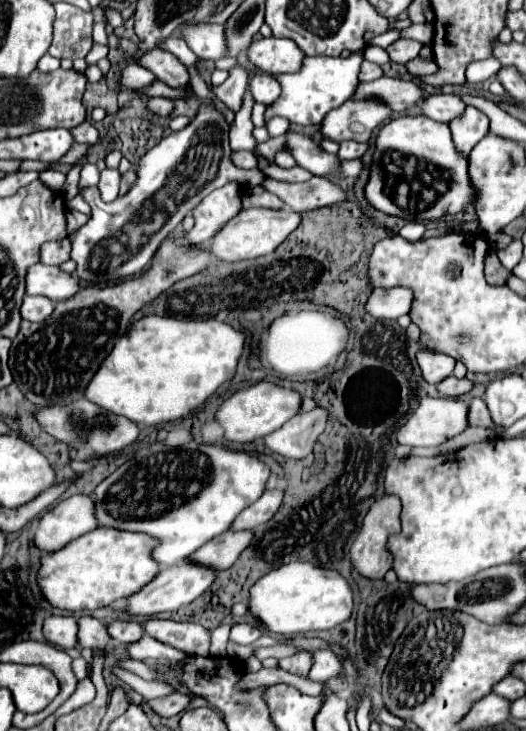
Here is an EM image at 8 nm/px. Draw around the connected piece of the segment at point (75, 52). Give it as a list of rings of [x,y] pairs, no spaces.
[[[56,3],[54,9],[54,41],[48,53],[56,59],[84,59],[92,49],[92,13],[70,3]]]

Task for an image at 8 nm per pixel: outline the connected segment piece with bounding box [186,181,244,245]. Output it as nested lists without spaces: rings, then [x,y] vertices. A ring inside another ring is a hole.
[[[230,181],[204,197],[204,201],[192,209],[196,225],[192,233],[186,233],[190,239],[188,243],[202,245],[210,241],[232,217],[236,217],[242,211],[242,193],[244,187],[238,181]]]

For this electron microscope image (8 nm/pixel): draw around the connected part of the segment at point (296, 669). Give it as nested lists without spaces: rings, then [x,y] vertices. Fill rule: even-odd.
[[[296,653],[292,657],[286,657],[286,659],[280,659],[278,663],[284,671],[288,673],[294,673],[294,675],[302,675],[302,673],[308,673],[310,667],[312,667],[312,655],[310,653]]]

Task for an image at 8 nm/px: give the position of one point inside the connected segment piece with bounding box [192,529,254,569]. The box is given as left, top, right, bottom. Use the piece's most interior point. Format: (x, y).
(223, 551)

